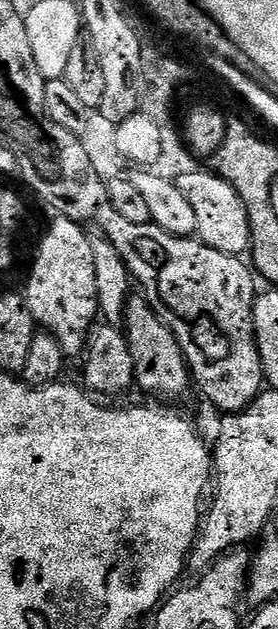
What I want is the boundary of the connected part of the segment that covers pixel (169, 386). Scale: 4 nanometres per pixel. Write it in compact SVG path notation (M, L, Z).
M136 294L129 299L122 331L128 339L130 354L134 358L138 388L149 392L152 398L159 398L164 402L172 402L168 400L176 400L187 394L188 384L190 388L190 373L182 354L182 346L178 346L178 338L174 338L174 334L170 334L170 330L162 326L158 314L154 314L143 295Z

